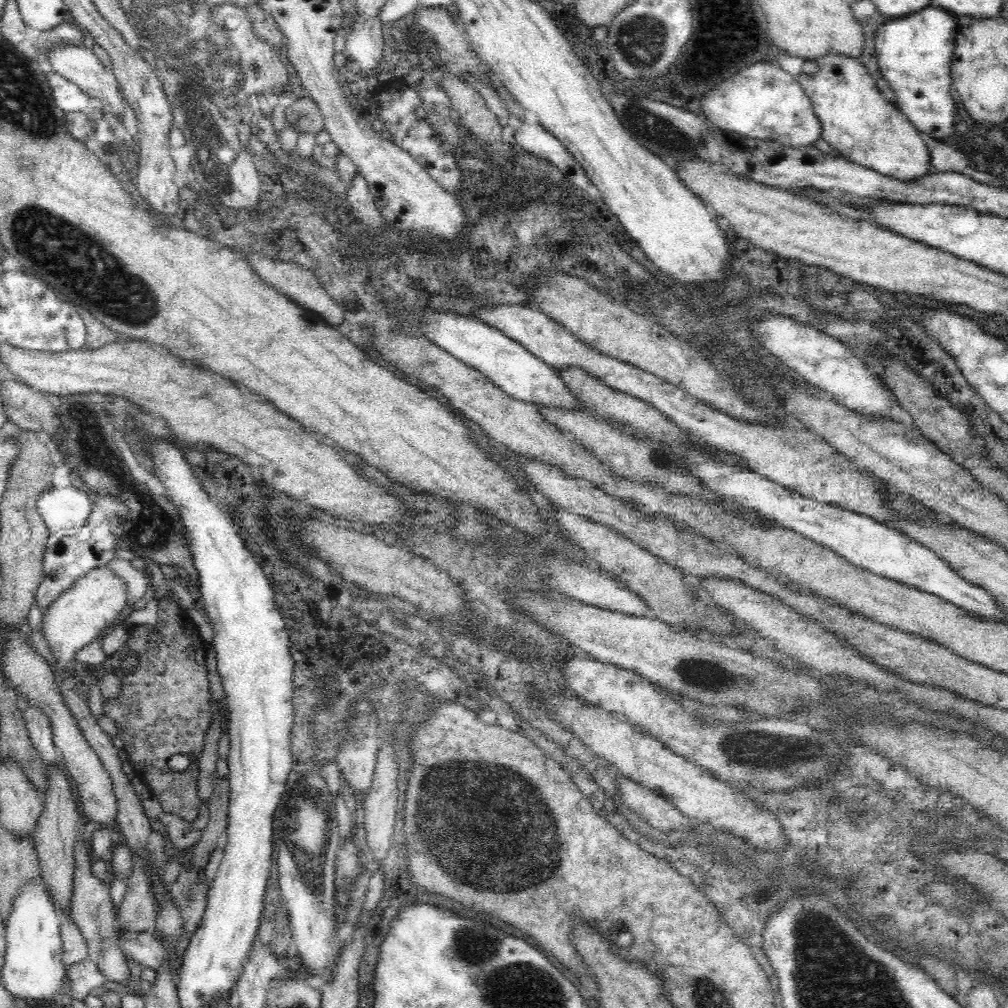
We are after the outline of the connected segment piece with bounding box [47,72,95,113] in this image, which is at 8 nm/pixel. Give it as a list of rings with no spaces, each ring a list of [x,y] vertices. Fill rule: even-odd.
[[[53,72],[48,76],[48,83],[52,88],[52,95],[56,104],[65,112],[89,112],[95,105],[95,101],[88,95],[84,95],[78,86],[66,80],[58,73]]]

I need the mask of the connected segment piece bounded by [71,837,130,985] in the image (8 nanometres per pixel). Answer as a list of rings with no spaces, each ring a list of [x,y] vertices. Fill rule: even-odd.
[[[79,837],[74,847],[75,871],[72,895],[72,919],[80,928],[82,937],[88,943],[89,957],[102,971],[107,981],[126,985],[129,982],[129,969],[120,950],[120,942],[115,932],[116,915],[113,911],[113,900],[110,898],[110,887],[92,874],[90,848]]]

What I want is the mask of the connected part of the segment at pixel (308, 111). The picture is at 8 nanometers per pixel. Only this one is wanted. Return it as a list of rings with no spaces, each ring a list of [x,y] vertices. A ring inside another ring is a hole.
[[[310,96],[302,97],[287,108],[285,110],[285,120],[288,124],[294,126],[297,133],[307,130],[307,132],[316,135],[322,128],[325,128],[321,110]]]

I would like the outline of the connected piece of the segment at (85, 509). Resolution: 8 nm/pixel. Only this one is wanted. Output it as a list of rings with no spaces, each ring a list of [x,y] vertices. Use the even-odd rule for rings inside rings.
[[[66,486],[45,491],[37,501],[37,512],[54,530],[84,526],[91,512],[88,496],[78,488]]]

